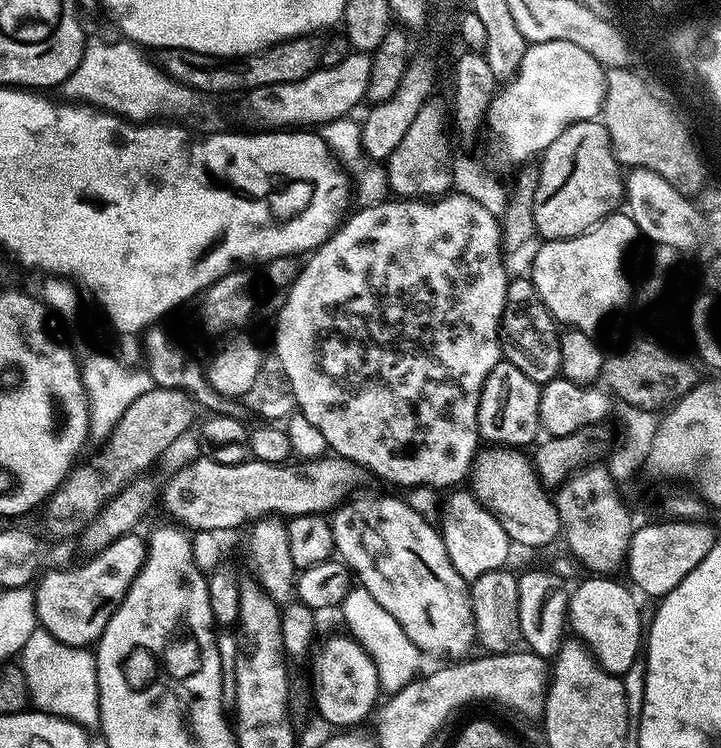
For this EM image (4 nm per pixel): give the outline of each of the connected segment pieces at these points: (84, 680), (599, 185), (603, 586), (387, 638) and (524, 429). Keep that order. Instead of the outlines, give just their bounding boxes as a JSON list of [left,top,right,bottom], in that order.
[[18,627,100,730],[534,119,625,241],[567,574,646,677],[342,586,422,693],[478,362,542,450]]

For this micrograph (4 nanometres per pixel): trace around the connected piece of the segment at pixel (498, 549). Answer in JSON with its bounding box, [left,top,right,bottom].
[438,490,510,582]

